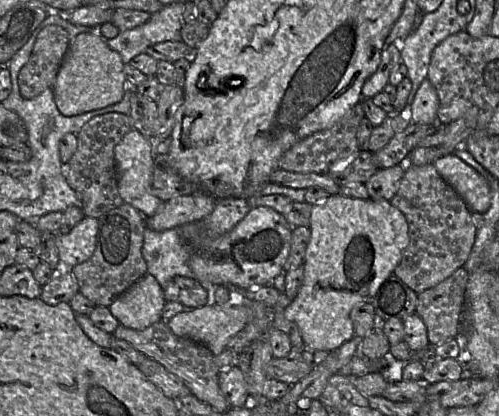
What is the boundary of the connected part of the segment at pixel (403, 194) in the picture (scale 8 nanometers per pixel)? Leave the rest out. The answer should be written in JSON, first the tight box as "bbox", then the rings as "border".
{"bbox":[390,163,476,293],"border":[[[433,163],[422,166],[406,164],[399,188],[390,203],[405,216],[410,239],[393,275],[400,278],[416,293],[420,293],[437,286],[465,265],[476,238],[476,225],[472,220],[472,212],[458,193],[438,173]]]}

